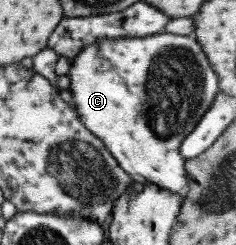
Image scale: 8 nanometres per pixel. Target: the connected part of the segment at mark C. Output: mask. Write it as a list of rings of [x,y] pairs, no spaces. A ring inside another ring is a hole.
[[[161,33],[153,34],[145,37],[132,37],[132,38],[121,38],[117,39],[103,39],[103,41],[97,41],[95,45],[87,45],[87,47],[81,49],[77,53],[77,57],[73,57],[73,61],[69,63],[69,68],[66,74],[70,81],[70,87],[67,89],[73,98],[73,109],[77,113],[81,124],[97,139],[103,142],[103,145],[116,163],[119,168],[123,169],[132,176],[133,180],[141,183],[153,183],[161,189],[167,189],[169,193],[177,193],[181,198],[184,197],[186,192],[190,189],[190,181],[188,173],[184,167],[185,160],[179,154],[179,147],[181,140],[187,136],[199,122],[199,119],[203,116],[203,113],[208,111],[211,106],[215,95],[218,91],[218,83],[216,73],[211,69],[210,65],[207,65],[205,61],[205,55],[201,53],[201,47],[195,43],[195,39],[191,37],[181,37],[181,35],[173,33]]]

